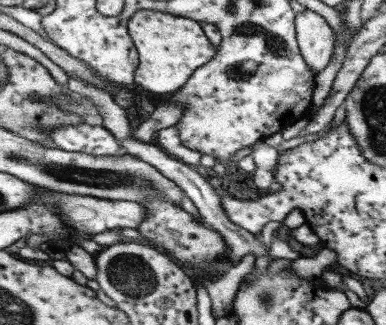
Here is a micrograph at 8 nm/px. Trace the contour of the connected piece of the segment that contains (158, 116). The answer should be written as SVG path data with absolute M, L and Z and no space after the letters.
M176 102L156 105L150 117L140 124L132 134L134 134L134 138L138 138L142 142L149 142L154 133L176 125L182 115L184 115L184 106L180 106Z

